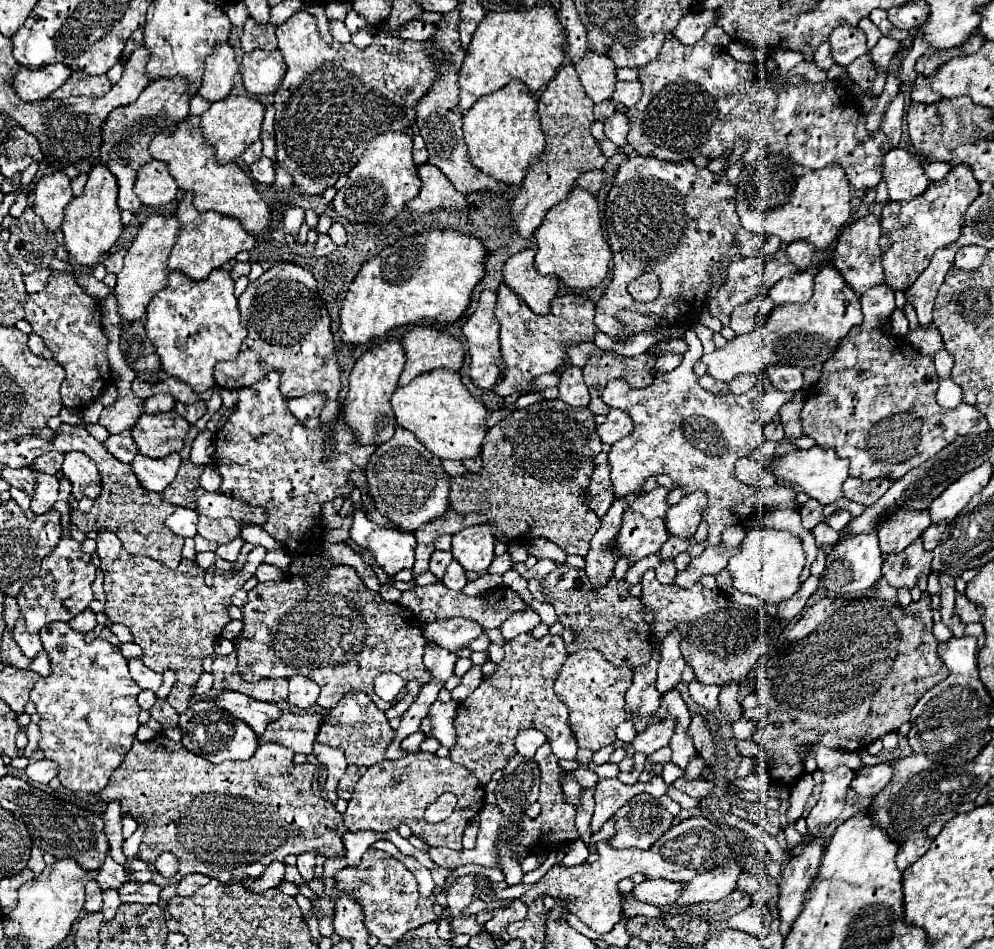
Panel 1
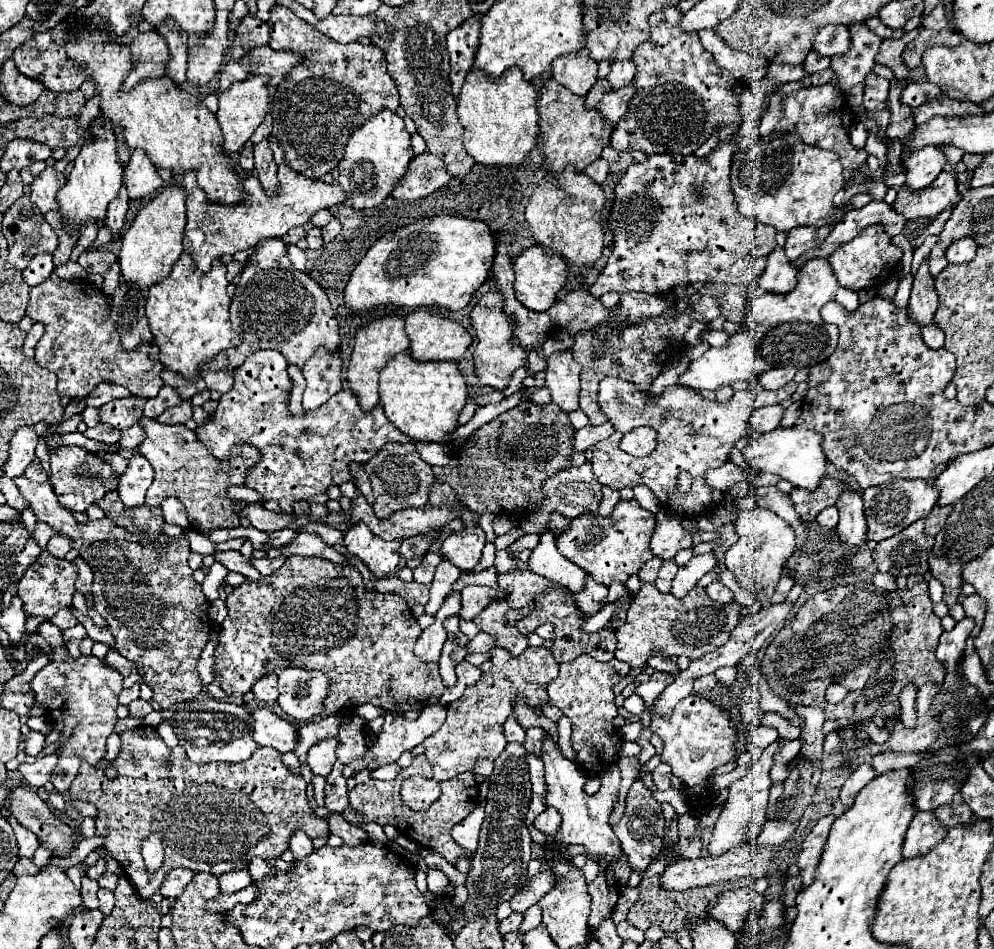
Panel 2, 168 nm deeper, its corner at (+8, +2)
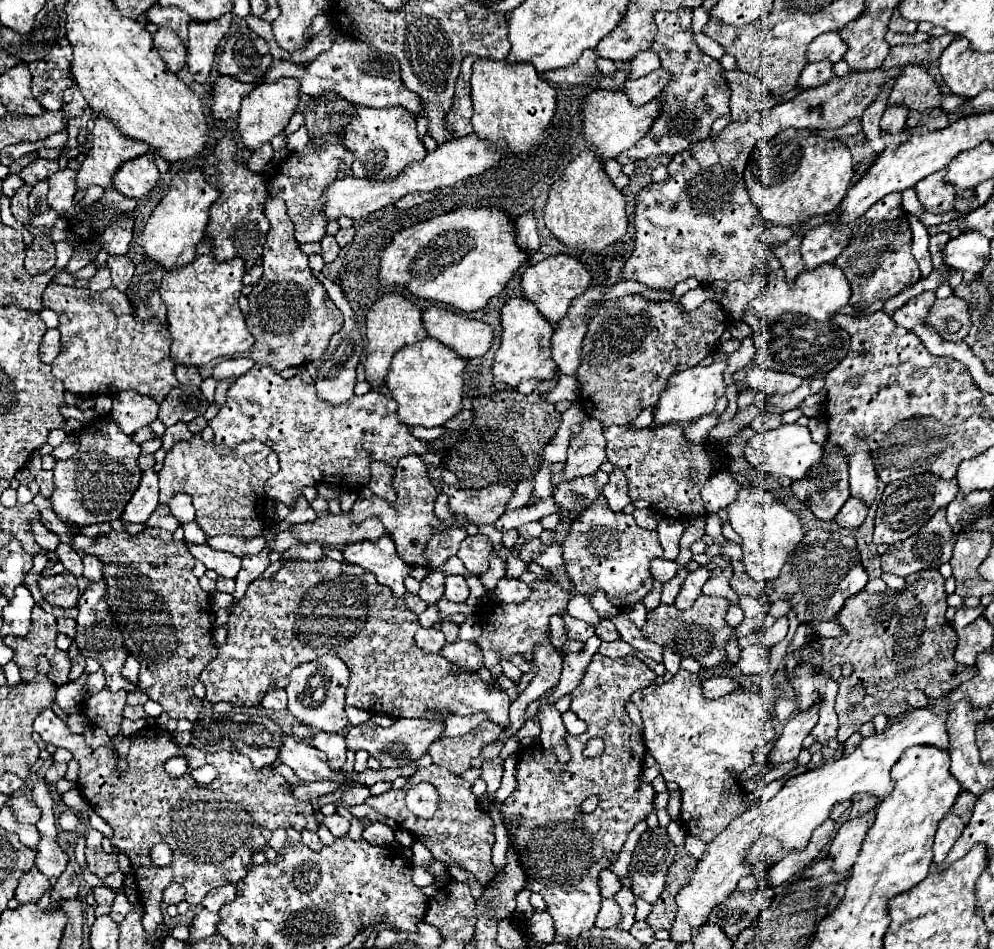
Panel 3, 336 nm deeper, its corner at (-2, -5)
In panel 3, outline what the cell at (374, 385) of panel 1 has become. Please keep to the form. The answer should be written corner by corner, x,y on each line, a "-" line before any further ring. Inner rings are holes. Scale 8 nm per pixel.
388,293
380,297
368,317
366,317
366,339
368,339
368,349
366,349
366,361
364,361
364,375
366,381
372,385
372,389
380,389
386,381
386,375
390,371
390,363
396,355
406,345
418,343
426,337
426,331
422,327
422,311
416,307
416,303
402,293

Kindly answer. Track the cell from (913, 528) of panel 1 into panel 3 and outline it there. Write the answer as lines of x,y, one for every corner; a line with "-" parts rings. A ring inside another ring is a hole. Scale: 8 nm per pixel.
916,475
916,477
908,477
902,481
892,481
886,485
880,505
876,509
876,529
874,529
874,543
886,543
886,545
894,545
900,543
904,539
908,539
910,535
914,535
916,531
920,531
920,527
938,511
944,509
958,493
958,485
956,479
952,481
940,481
934,475

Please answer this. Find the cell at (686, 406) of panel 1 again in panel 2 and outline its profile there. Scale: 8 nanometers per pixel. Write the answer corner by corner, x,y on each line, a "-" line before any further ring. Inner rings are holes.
606,378
600,384
598,404
602,412
610,418
614,434
592,446
594,474
598,476
598,482
602,486
610,486
612,490
622,490
624,486
634,488
638,484
644,484
656,494
662,508
666,502
668,510
672,514
680,514
682,518
710,514
714,508
714,500
712,500
712,488
702,482
704,472
708,468
716,468
716,462
728,460
734,442
746,436
748,418
752,410
760,406
770,406
772,402
778,404
790,398
794,390
796,382
790,382
782,390
762,390
756,386
748,390
736,390
728,402
718,404
704,400
698,392
694,392
692,388
682,388
680,384
674,384
664,394
652,398
648,396
648,392
638,392
634,384
626,384
624,380
618,378
-
638,426
654,428
658,434
658,446
646,458
634,458
618,448
620,438
-
682,470
690,472
694,478
692,488
686,494
676,490
676,480

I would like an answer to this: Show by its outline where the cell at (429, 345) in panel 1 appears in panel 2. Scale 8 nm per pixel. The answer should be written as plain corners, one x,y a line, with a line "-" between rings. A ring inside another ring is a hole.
428,308
414,310
406,316
406,334
410,338
412,358
428,362
428,360
460,360
462,354
472,344
472,334
456,320
444,318
440,314
432,314

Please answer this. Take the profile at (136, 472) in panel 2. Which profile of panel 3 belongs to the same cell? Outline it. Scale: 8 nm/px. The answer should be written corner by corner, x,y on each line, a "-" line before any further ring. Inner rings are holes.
148,469
142,473
140,487
128,501
122,519
130,523
146,523
156,509
158,509
158,473
154,469

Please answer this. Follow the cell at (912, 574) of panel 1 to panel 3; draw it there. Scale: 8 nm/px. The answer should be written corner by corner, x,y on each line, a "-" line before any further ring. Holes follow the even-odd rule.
940,509
932,517
932,523
926,523
916,535
912,535
912,539
888,547
888,551
882,555
882,571
908,577
910,573
922,569
938,569
942,563
946,563
952,557
954,543
956,543
956,535
952,533
952,527
946,521
946,509

